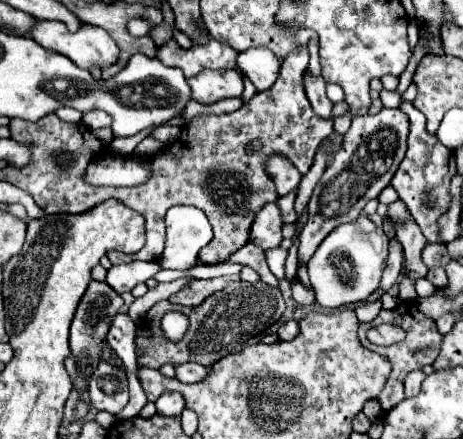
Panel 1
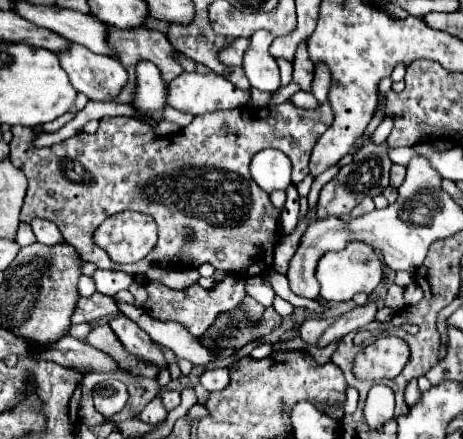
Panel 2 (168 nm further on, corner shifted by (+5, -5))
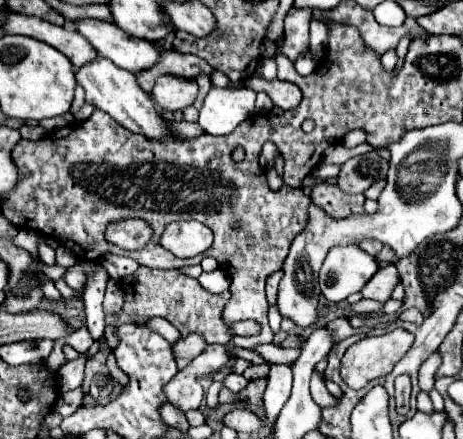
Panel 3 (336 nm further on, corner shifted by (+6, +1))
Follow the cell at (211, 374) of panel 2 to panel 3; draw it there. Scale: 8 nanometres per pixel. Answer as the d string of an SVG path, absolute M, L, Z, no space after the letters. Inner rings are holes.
M231 373L231 375L223 381L223 385L225 385L227 389L231 389L231 391L241 391L241 389L245 389L247 379L245 379L243 375L235 375L235 373Z

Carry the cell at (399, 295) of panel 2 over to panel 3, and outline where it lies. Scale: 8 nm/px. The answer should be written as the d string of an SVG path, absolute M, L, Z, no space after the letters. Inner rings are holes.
M361 299L359 303L351 305L351 311L353 311L353 313L369 313L369 311L373 311L373 309L379 309L379 307L381 307L381 303L379 303L379 301Z

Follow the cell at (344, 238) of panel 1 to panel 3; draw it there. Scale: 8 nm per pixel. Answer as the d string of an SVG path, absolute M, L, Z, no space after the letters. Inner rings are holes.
M357 245L329 249L319 271L319 287L329 303L341 303L351 293L359 293L377 273L377 261Z

